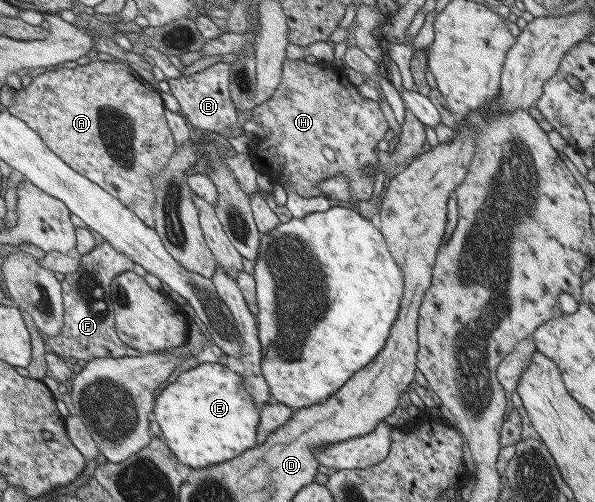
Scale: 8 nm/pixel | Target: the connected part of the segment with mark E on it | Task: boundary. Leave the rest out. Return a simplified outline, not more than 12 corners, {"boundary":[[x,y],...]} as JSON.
{"boundary":[[220,363],[156,395],[180,463],[208,467],[259,445],[262,409]]}

